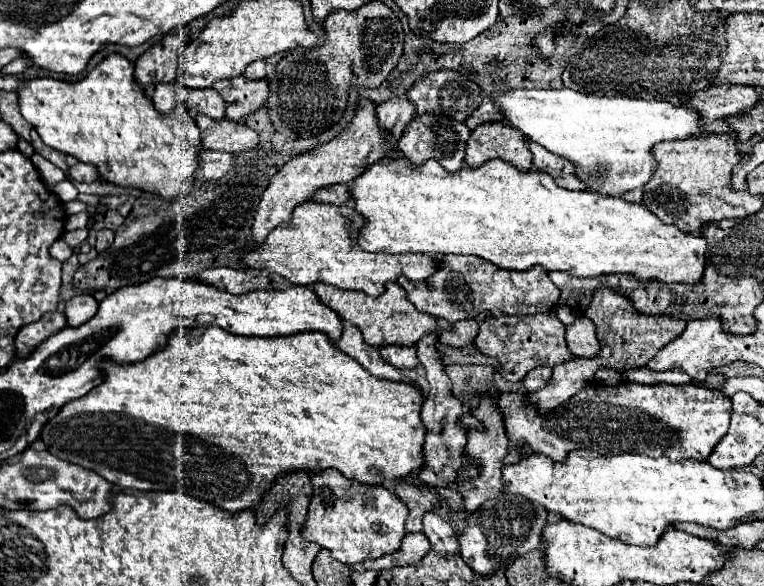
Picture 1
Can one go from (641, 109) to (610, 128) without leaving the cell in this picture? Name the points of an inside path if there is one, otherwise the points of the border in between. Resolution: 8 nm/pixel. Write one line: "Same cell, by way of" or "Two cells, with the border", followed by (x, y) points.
Same cell, by way of (625, 120)

